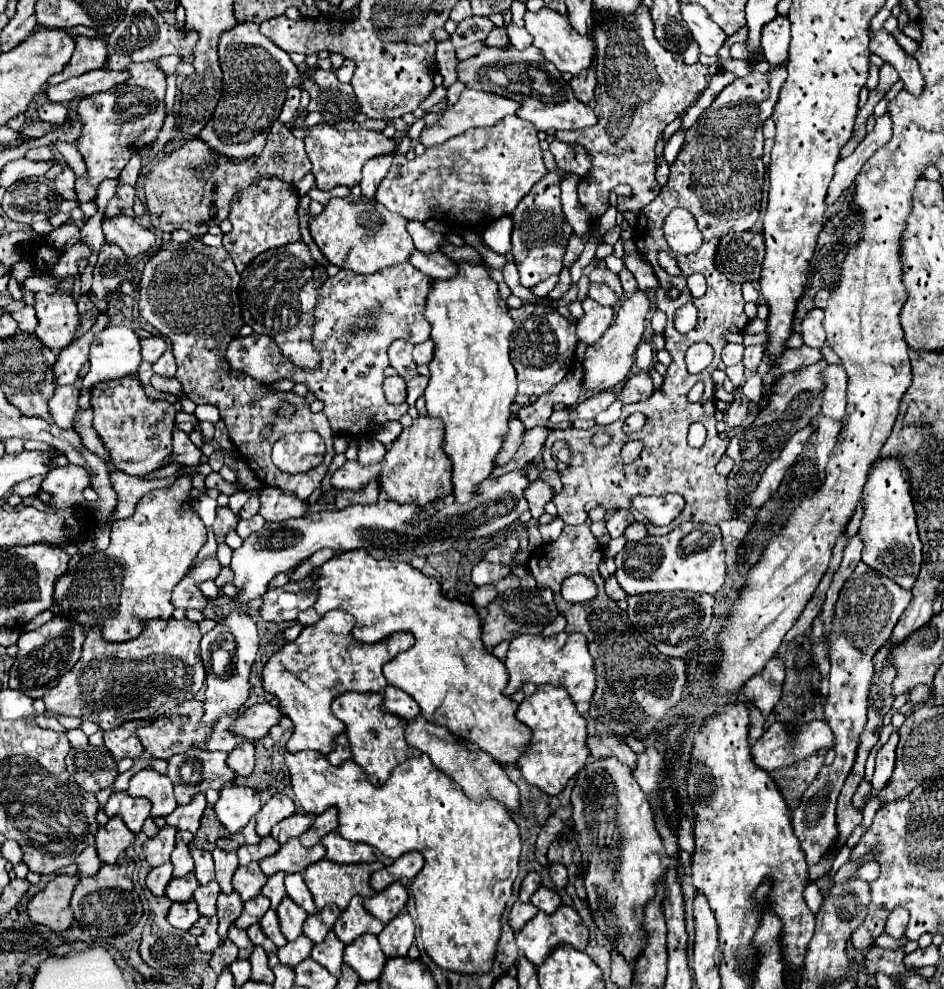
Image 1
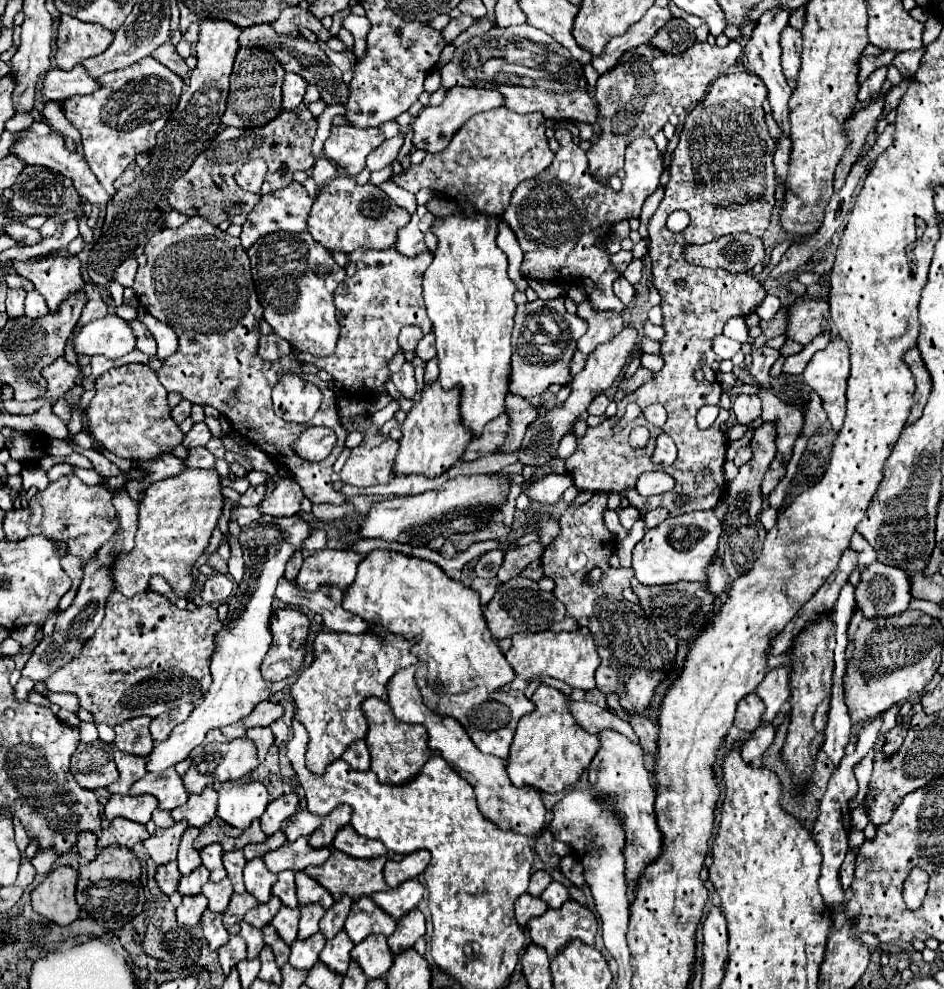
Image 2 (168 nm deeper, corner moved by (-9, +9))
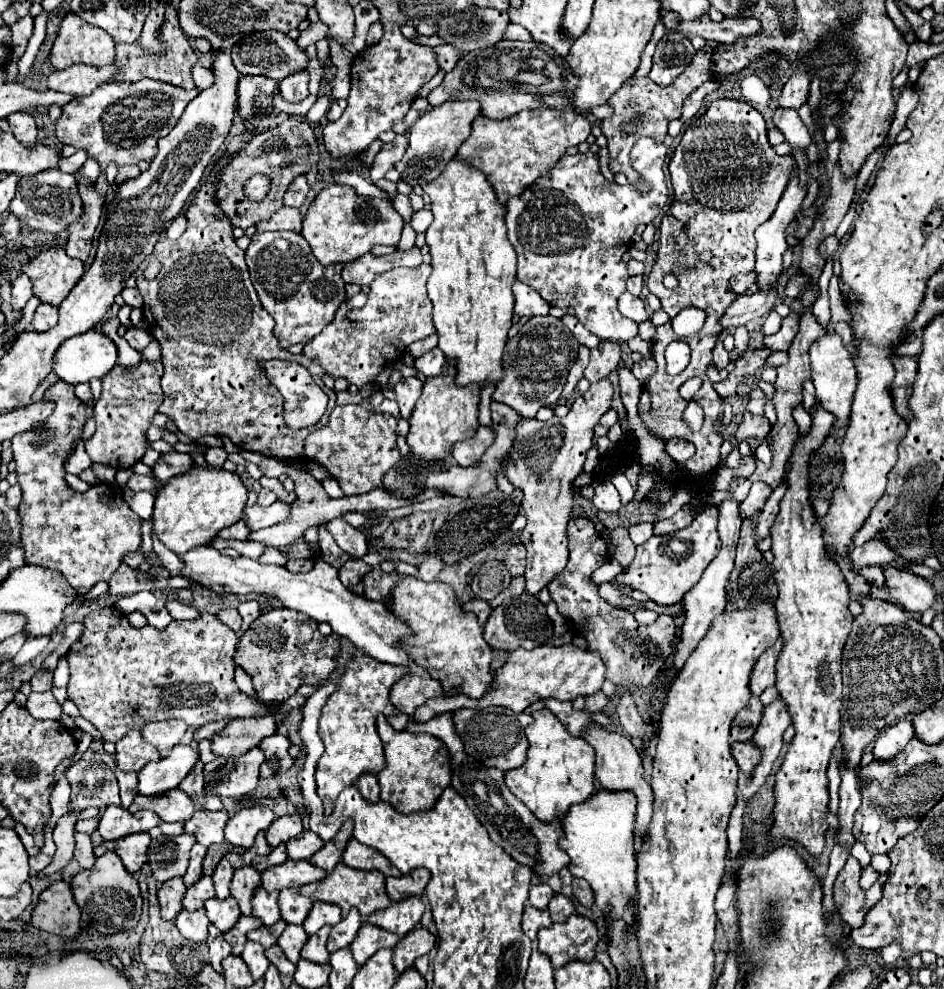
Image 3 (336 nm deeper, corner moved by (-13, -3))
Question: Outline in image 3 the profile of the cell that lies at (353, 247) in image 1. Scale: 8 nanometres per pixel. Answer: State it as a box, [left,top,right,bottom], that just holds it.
[301,184,403,264]

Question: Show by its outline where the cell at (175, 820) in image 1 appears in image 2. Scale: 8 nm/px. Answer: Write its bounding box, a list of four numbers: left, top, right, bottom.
[181,786,217,828]

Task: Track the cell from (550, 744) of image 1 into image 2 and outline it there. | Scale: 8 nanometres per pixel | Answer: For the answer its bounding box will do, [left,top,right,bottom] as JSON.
[505,684,599,794]

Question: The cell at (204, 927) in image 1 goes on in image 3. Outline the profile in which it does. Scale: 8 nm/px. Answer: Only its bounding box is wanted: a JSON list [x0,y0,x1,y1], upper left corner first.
[207,924,231,972]

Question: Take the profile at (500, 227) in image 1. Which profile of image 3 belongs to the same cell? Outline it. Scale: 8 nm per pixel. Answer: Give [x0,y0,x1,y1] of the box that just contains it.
[513,280,549,316]

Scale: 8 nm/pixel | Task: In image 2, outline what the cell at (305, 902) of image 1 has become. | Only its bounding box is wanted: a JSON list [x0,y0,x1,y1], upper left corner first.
[295,872,333,908]

